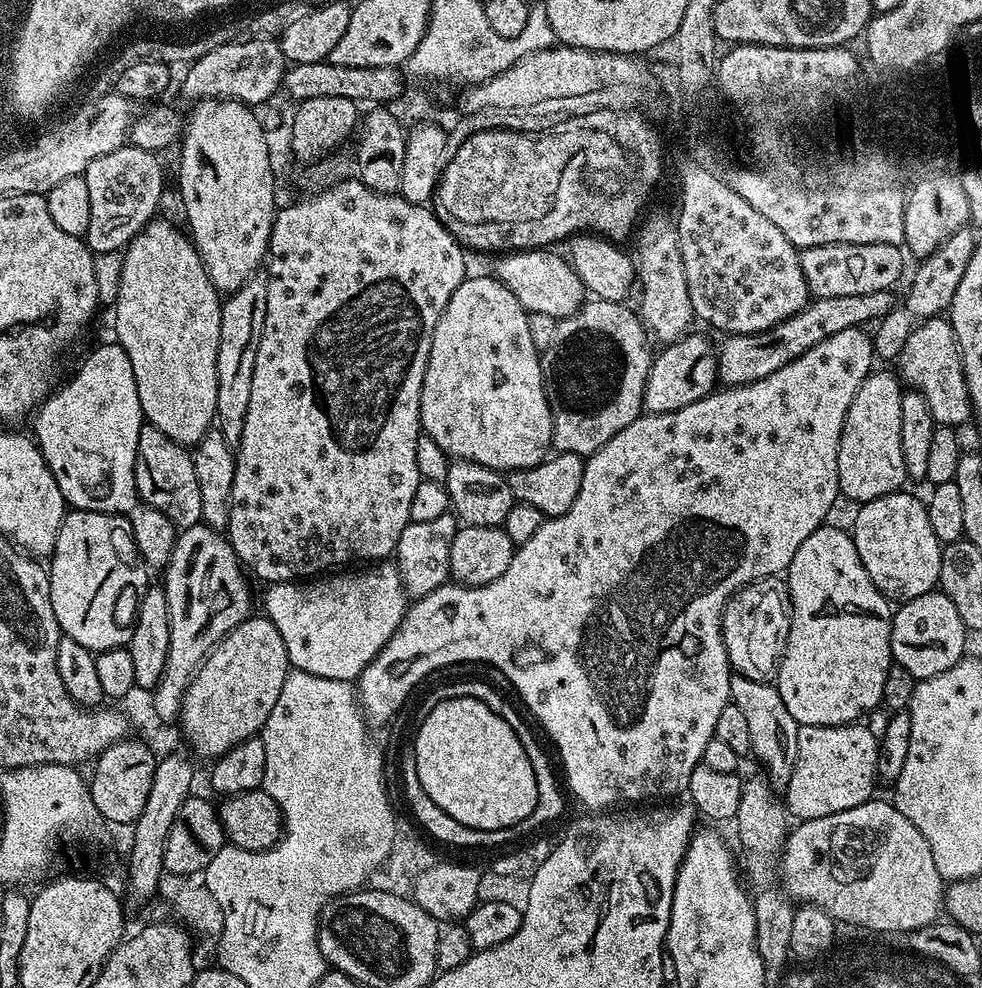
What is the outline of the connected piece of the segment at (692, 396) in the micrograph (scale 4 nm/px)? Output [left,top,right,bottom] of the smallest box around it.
[645,334,717,413]

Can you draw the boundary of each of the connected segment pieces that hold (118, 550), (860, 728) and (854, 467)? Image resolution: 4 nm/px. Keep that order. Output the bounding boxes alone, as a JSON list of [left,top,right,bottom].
[[48,511,150,654],[786,723,880,821],[838,370,905,502]]

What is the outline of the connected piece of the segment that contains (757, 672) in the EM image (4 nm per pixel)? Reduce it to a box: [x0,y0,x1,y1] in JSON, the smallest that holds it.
[720,579,792,681]

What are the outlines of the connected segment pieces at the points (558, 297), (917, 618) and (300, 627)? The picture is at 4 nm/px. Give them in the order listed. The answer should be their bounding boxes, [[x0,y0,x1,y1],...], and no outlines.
[[494,250,586,318],[890,590,966,682],[263,562,410,682]]

